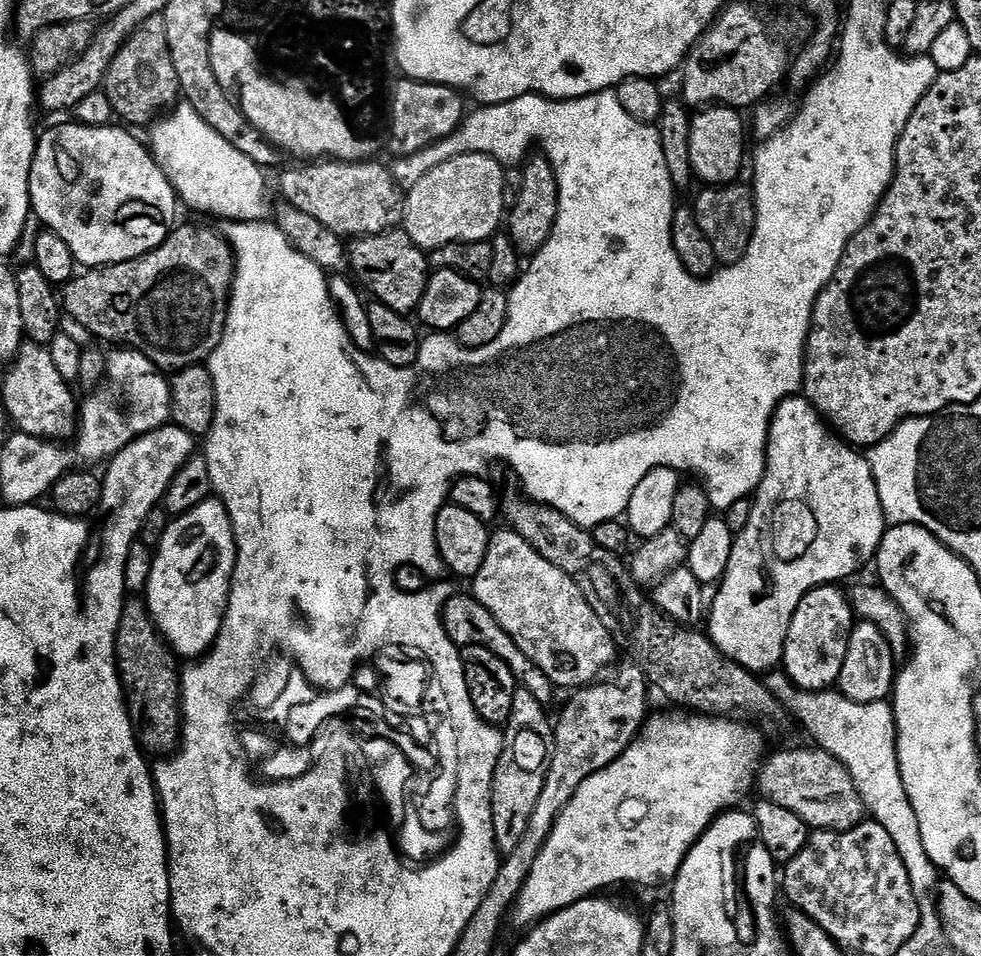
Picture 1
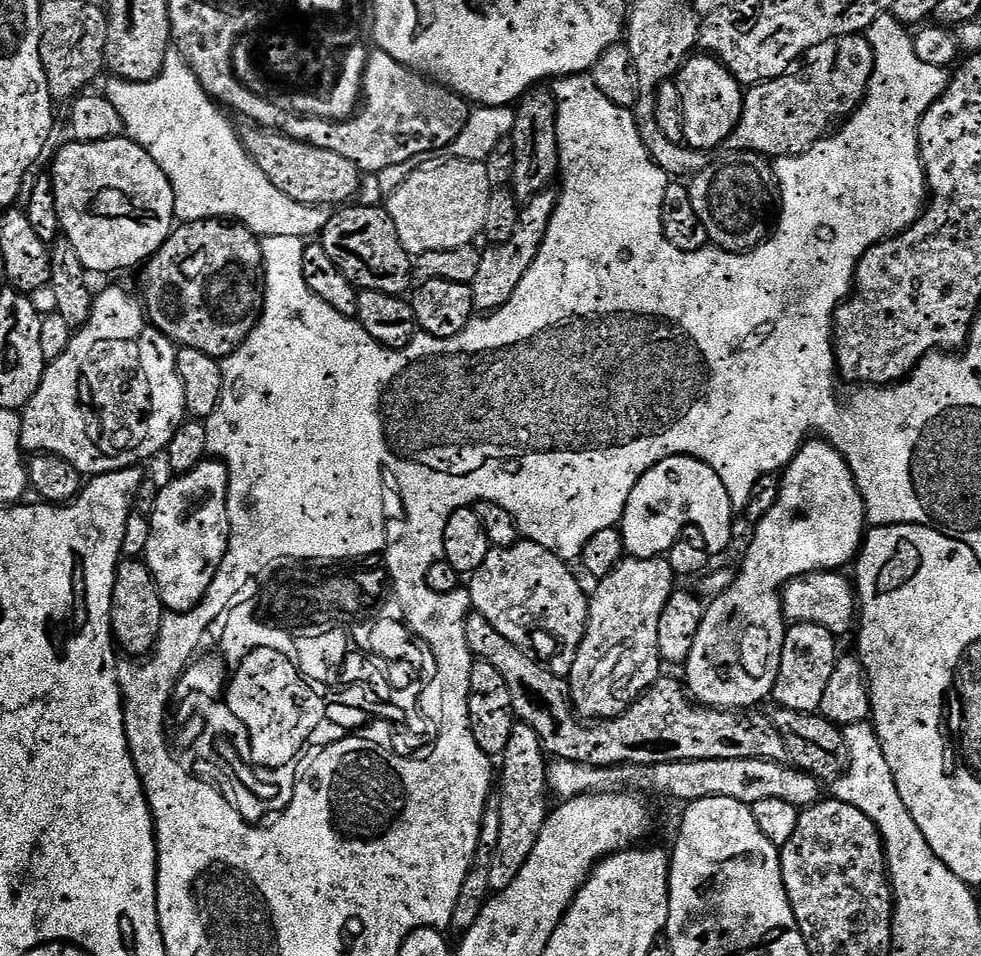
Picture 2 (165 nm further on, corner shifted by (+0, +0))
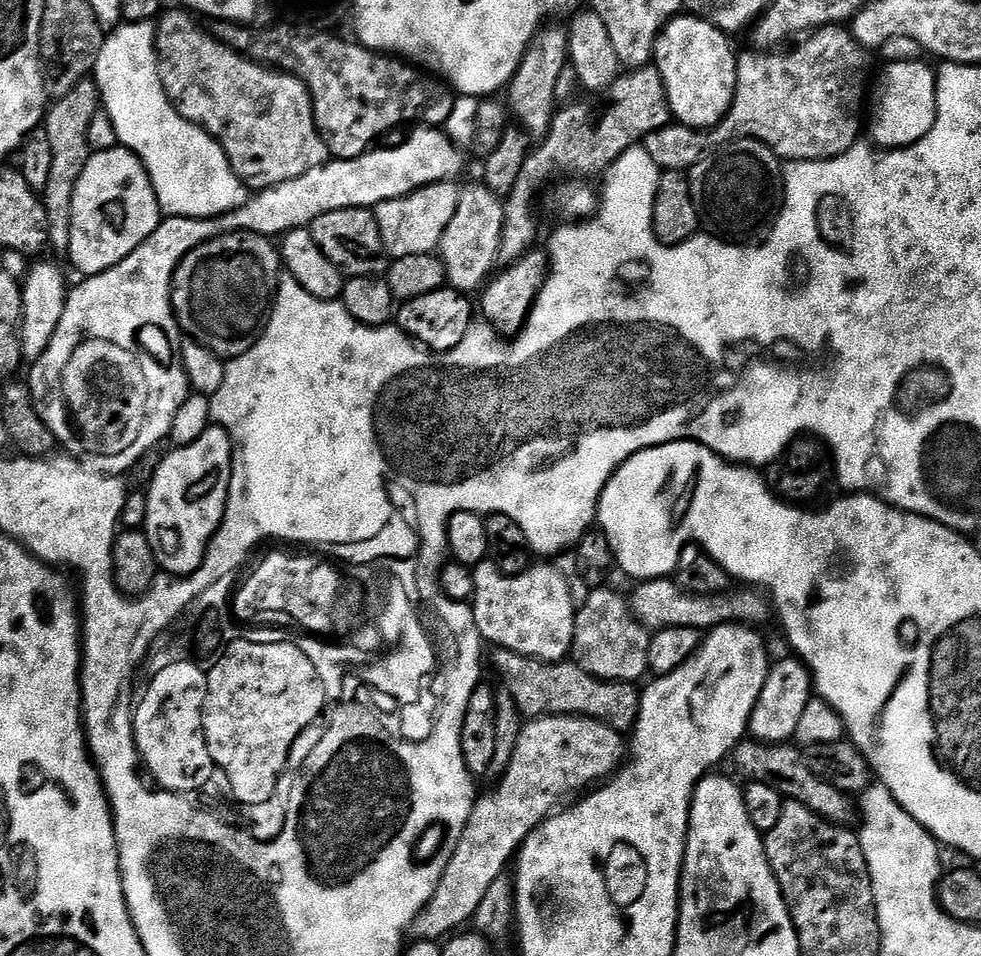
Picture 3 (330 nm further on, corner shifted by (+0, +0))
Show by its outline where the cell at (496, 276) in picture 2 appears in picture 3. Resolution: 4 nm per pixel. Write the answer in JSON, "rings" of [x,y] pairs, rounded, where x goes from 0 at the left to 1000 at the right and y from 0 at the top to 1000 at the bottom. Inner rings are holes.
{"rings":[[[668,69],[645,71],[637,74],[621,92],[596,99],[596,105],[579,109],[563,123],[563,131],[555,145],[539,158],[536,174],[524,199],[514,209],[514,235],[512,236],[511,277],[523,276],[543,258],[546,251],[546,204],[562,188],[576,186],[611,185],[638,157],[649,154],[667,136],[675,136],[686,129],[681,110],[681,99],[675,77]]]}

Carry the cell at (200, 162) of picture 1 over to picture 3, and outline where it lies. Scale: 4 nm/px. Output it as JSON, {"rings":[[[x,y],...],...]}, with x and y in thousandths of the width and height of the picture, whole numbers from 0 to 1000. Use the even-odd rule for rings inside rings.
{"rings":[[[153,21],[126,23],[107,37],[96,72],[105,116],[116,132],[119,147],[147,171],[168,227],[210,230],[228,226],[253,210],[254,198],[239,182],[220,144],[182,121],[172,107],[157,58],[158,41],[159,27]]]}

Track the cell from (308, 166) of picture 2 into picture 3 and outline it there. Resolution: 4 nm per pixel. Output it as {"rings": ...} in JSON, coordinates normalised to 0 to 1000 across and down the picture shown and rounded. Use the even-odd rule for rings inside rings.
{"rings":[[[168,12],[158,22],[157,58],[167,97],[171,99],[172,107],[177,110],[182,121],[195,130],[201,130],[220,144],[241,185],[254,198],[268,199],[287,190],[296,190],[300,186],[308,186],[308,182],[335,171],[334,154],[322,132],[318,96],[305,78],[294,73],[282,73],[241,53],[238,47],[221,42],[215,32],[208,30],[207,33],[203,25],[205,22],[195,12],[182,12]]]}

